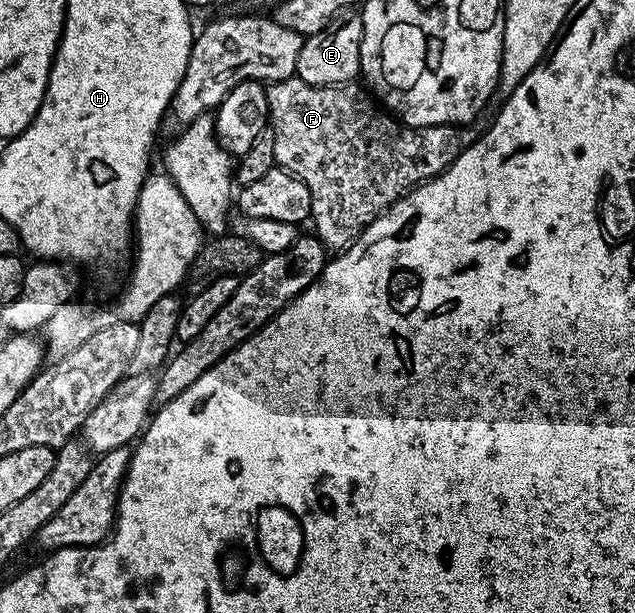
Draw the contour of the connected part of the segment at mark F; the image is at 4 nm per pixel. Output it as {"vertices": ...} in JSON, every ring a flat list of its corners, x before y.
{"vertices":[[296,75,266,85,270,112,268,127,276,139,275,166,291,173,308,187,308,195,312,195,310,221,314,225,313,232,330,251,347,249,381,213,422,182,438,177,464,148,464,140,455,126,404,125,397,116,375,104,371,94,359,85,309,85]]}

